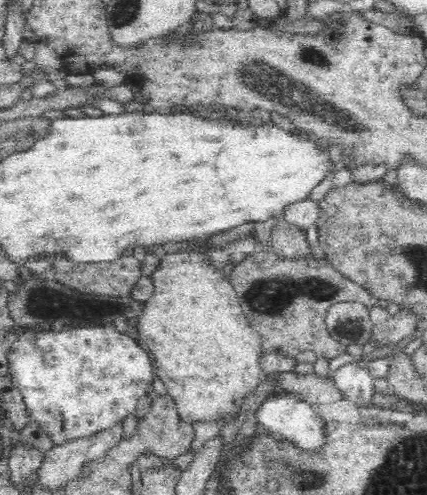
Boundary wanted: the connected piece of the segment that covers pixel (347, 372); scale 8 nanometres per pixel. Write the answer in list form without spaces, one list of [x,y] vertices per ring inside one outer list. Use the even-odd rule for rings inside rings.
[[[349,362],[334,372],[334,382],[347,400],[354,401],[358,406],[371,406],[373,395],[373,378],[365,364],[359,366]]]

